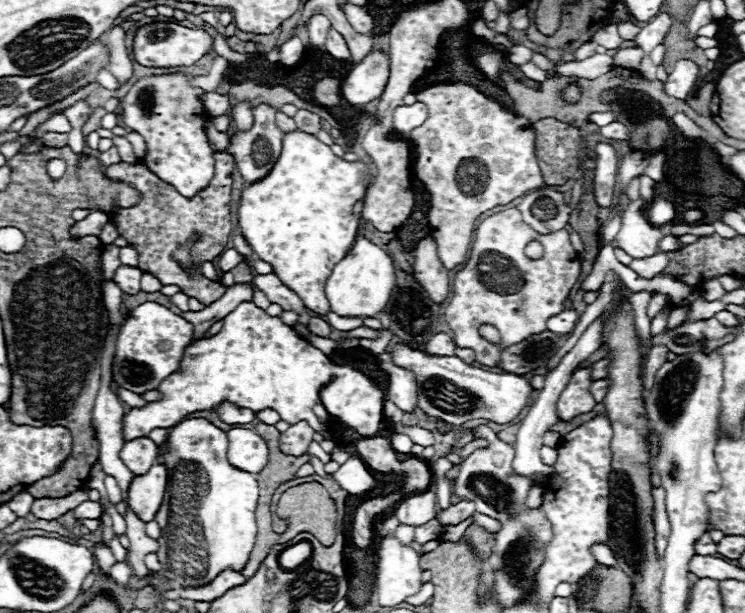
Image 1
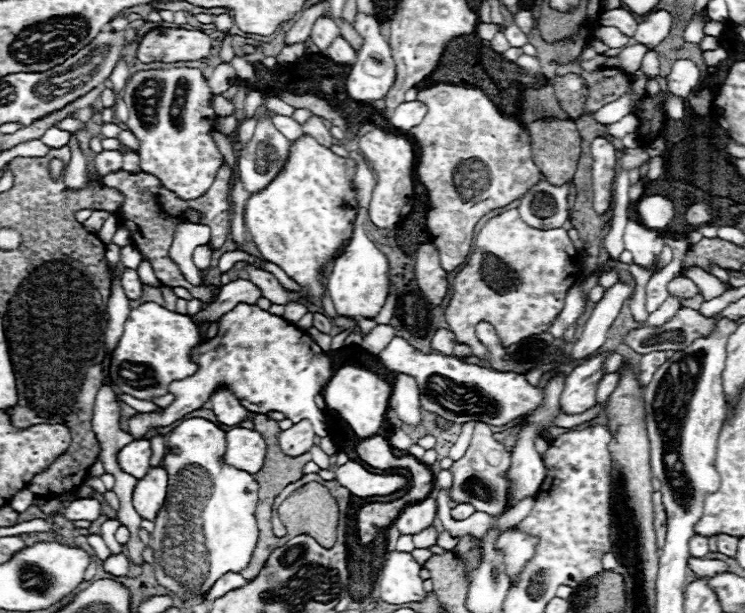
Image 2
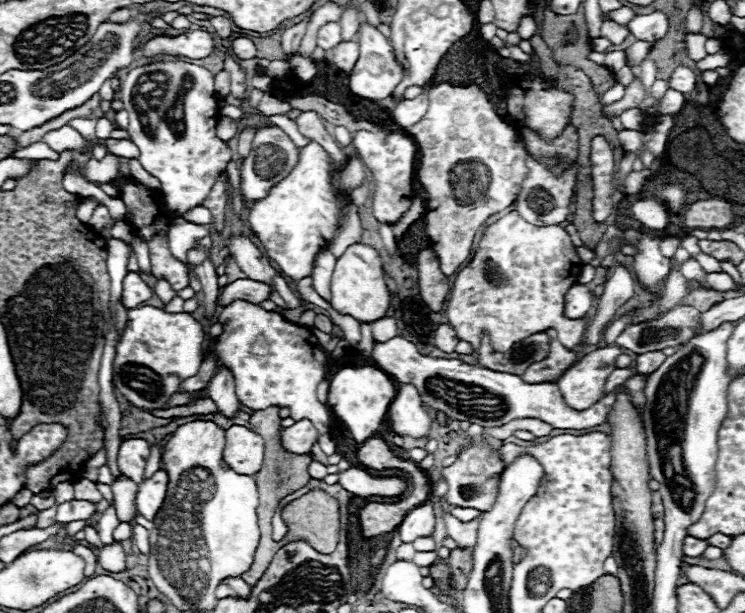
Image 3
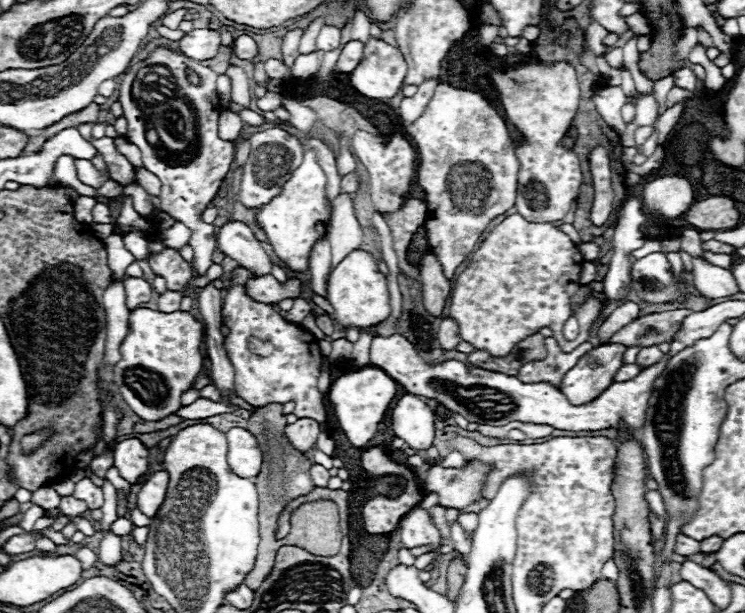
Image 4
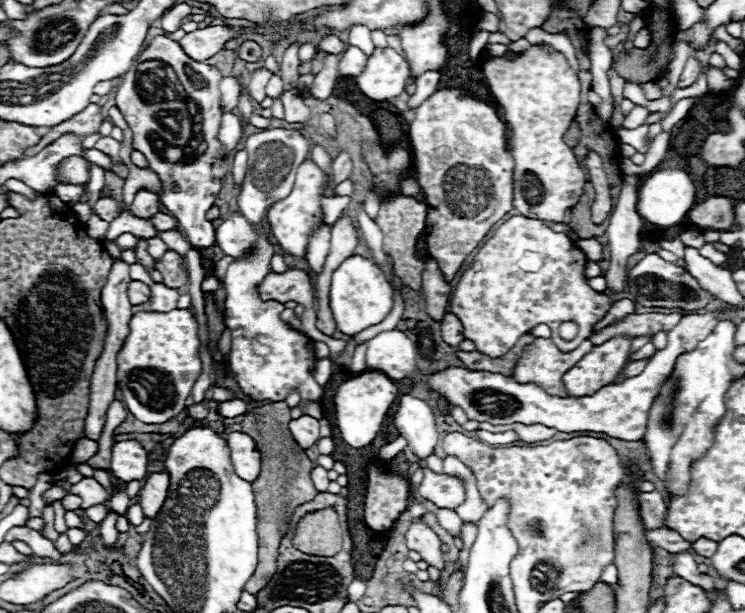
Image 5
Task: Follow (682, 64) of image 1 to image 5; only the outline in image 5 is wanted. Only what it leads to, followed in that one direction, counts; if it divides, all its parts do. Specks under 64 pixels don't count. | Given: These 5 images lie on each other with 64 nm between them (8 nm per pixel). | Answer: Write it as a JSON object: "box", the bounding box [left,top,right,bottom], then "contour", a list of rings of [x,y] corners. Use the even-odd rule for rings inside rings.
{"box":[678,58,704,88],"contour":[[[688,58],[688,60],[686,60],[686,66],[684,66],[684,72],[682,72],[682,76],[680,76],[678,88],[692,86],[692,84],[698,80],[698,76],[700,76],[702,70],[704,70],[704,68],[702,68],[702,64],[700,64],[696,58]]]}

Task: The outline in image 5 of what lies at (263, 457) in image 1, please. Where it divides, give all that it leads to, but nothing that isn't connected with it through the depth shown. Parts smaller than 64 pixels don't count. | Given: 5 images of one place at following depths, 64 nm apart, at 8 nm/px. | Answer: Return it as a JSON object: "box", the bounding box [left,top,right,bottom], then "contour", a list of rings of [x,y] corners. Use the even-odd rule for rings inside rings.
{"box":[226,432,262,482],"contour":[[[230,432],[226,436],[226,444],[230,448],[230,460],[238,478],[246,482],[254,482],[262,468],[262,456],[252,436],[244,432]]]}

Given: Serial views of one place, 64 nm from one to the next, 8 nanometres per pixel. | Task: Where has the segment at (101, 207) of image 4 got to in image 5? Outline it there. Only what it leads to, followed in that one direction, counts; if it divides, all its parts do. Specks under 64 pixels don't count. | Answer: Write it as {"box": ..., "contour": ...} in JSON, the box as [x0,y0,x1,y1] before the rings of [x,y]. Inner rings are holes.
{"box":[94,194,120,222],"contour":[[[104,194],[104,196],[98,198],[98,202],[96,202],[96,206],[94,206],[94,212],[96,212],[102,220],[112,222],[114,218],[118,218],[120,208],[118,208],[118,202],[116,202],[110,194]]]}

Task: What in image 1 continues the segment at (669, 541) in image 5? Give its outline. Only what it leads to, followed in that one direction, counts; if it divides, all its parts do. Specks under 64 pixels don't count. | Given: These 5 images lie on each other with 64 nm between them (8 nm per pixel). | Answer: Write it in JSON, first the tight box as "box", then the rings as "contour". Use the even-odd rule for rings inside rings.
{"box":[694,534,716,556],"contour":[[[706,534],[706,536],[702,536],[702,540],[698,540],[698,544],[694,544],[694,550],[700,556],[712,556],[712,554],[716,554],[716,544],[712,544],[710,536]]]}

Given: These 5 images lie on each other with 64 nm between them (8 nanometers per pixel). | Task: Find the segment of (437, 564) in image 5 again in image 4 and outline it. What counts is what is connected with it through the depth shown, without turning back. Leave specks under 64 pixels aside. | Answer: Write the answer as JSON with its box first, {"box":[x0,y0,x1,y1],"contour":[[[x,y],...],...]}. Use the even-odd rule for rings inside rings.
{"box":[400,510,440,554],"contour":[[[412,510],[404,516],[400,522],[402,530],[402,544],[406,548],[416,548],[416,546],[432,546],[430,552],[436,554],[440,546],[440,534],[436,526],[430,522],[430,516],[426,510]]]}

